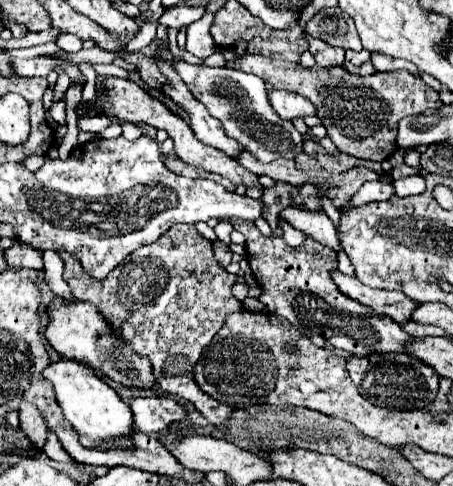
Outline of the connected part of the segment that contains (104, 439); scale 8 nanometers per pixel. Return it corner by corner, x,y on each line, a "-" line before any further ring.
60,360
50,364
44,370
44,378
54,384
56,402
62,408
66,420
74,426
80,436
82,446
94,450
132,450
132,410
120,400
120,396
98,378
88,366
82,366
72,360

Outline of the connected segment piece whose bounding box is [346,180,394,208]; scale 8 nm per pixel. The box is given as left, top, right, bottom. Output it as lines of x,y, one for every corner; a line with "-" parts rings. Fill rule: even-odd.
378,180
376,182
364,182
360,186
360,190
356,192
356,196
350,198
346,208
364,206
364,204
370,204
370,202
380,202
380,200
386,200
386,198
392,198
392,196
394,196
392,184
382,184

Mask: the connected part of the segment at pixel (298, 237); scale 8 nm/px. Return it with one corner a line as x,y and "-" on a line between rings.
280,220
280,228
284,230
284,240
290,244
290,246
302,246
304,244
304,234
300,230
296,230
294,226
290,226
286,220

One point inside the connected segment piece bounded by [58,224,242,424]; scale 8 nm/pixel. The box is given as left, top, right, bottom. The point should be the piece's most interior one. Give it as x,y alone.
167,300

